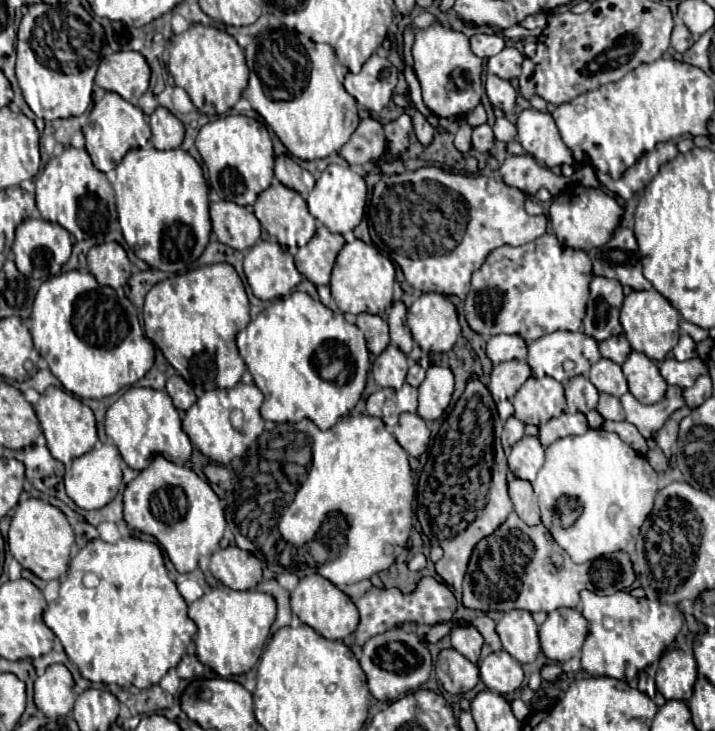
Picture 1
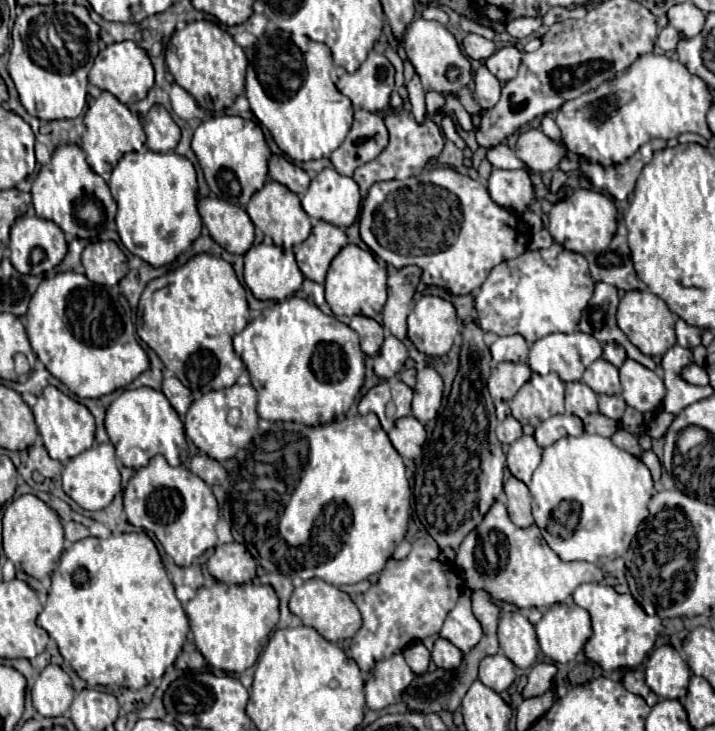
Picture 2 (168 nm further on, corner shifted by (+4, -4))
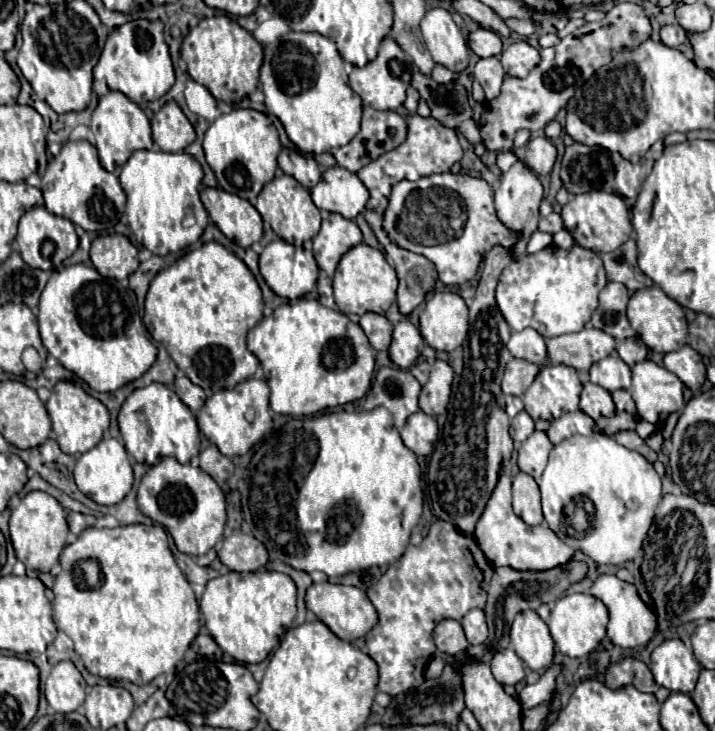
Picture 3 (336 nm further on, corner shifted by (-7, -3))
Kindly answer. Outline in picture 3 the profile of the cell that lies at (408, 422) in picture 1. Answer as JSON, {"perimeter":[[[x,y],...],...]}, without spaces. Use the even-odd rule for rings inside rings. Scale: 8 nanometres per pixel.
{"perimeter":[[[422,410],[412,414],[406,420],[406,426],[402,428],[402,440],[404,444],[418,456],[432,454],[434,442],[438,438],[438,424],[432,416],[424,414]]]}

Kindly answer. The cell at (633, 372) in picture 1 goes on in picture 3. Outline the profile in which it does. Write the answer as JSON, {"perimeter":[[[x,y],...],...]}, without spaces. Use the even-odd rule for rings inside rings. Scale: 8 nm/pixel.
{"perimeter":[[[652,360],[632,366],[632,386],[628,392],[636,402],[636,410],[642,420],[662,426],[674,412],[682,412],[684,384],[666,368]]]}

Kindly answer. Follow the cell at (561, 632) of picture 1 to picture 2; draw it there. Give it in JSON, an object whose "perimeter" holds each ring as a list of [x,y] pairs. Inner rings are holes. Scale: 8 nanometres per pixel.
{"perimeter":[[[575,603],[553,605],[535,625],[541,651],[555,663],[569,663],[591,637],[589,613]]]}

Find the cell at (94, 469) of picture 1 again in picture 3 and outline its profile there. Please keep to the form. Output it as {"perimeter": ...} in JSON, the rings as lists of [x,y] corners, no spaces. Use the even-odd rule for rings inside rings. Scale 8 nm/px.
{"perimeter":[[[104,438],[100,440],[92,450],[84,452],[73,470],[73,478],[76,478],[78,488],[92,498],[96,504],[118,504],[132,488],[134,482],[134,474],[132,474],[132,464],[128,458],[128,452],[124,448],[122,442],[118,442],[116,438]]]}

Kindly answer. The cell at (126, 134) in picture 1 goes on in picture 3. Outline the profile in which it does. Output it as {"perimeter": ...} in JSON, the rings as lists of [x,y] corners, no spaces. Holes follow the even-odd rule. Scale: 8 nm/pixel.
{"perimeter":[[[108,92],[98,100],[96,110],[92,112],[92,122],[96,122],[96,148],[100,156],[100,164],[108,172],[116,172],[120,166],[126,164],[132,152],[136,150],[150,150],[152,148],[152,130],[148,116],[140,110],[138,104],[134,104],[130,98],[126,98],[122,92]]]}

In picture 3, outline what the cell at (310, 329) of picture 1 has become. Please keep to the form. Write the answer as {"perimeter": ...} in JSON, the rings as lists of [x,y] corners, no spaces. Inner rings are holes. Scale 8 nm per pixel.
{"perimeter":[[[308,298],[282,304],[274,310],[272,316],[262,318],[248,332],[248,350],[256,354],[264,368],[266,382],[270,386],[270,408],[276,414],[290,416],[312,416],[320,410],[342,406],[346,402],[362,398],[370,388],[376,356],[374,348],[370,348],[364,330],[356,322],[352,322],[346,314],[326,308],[318,300]]]}

